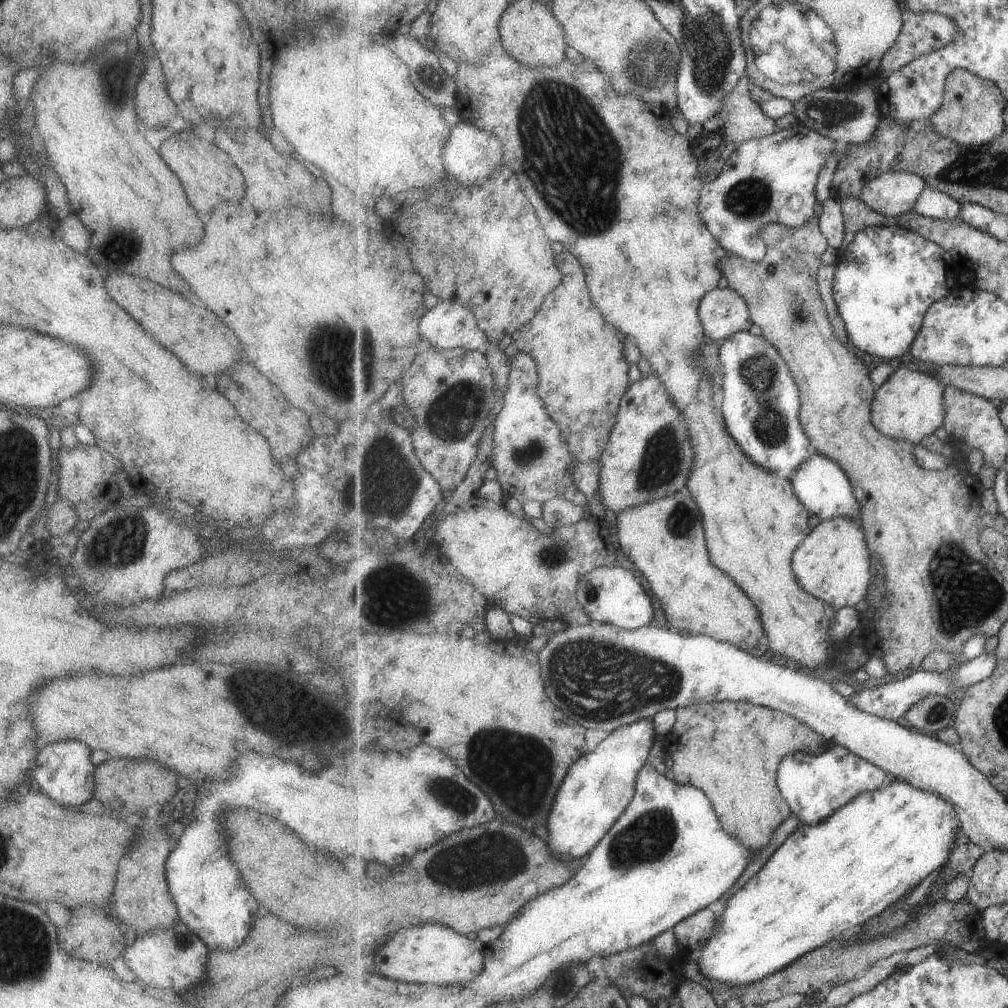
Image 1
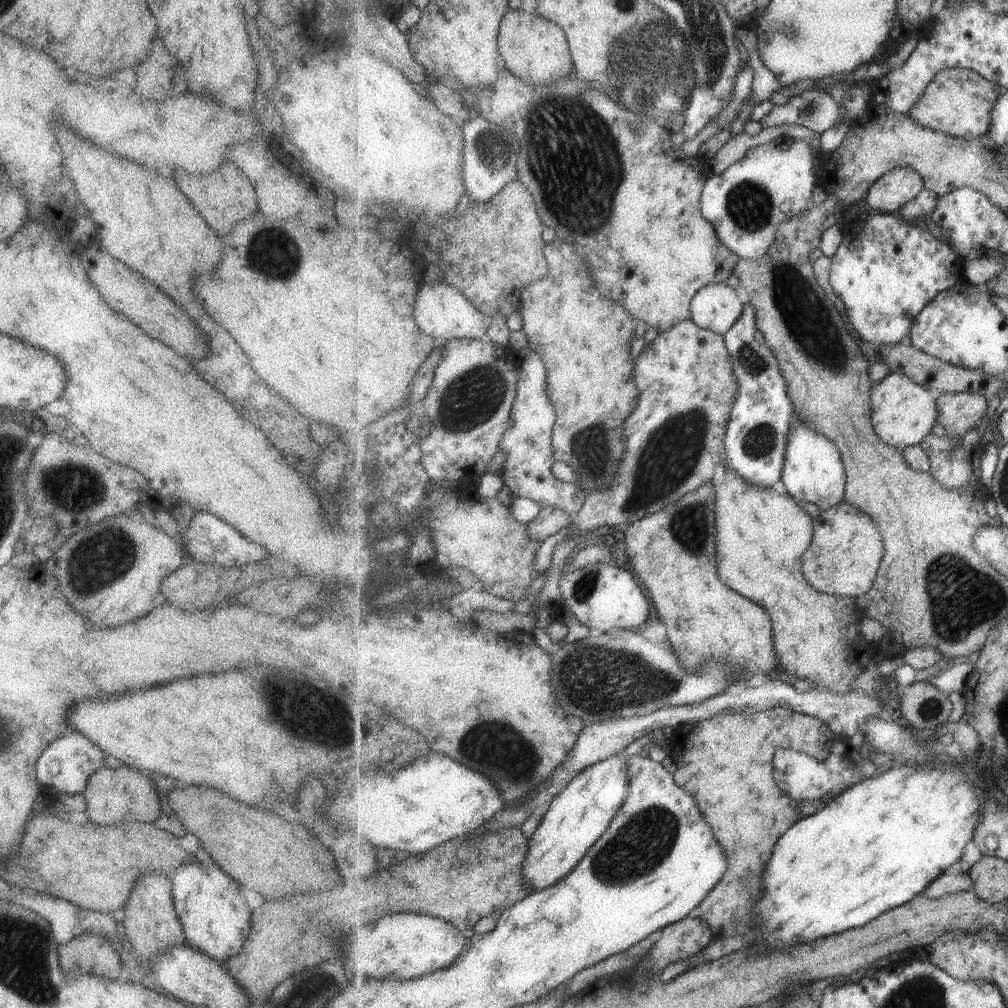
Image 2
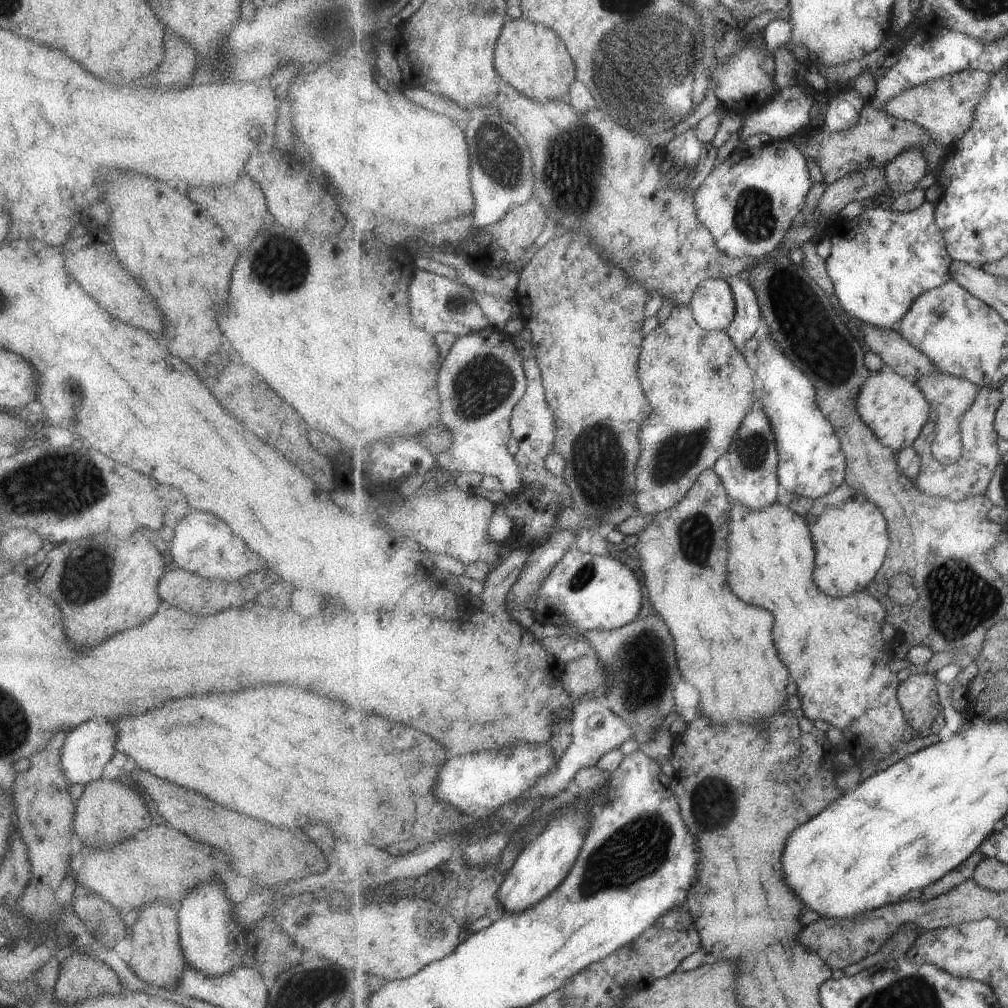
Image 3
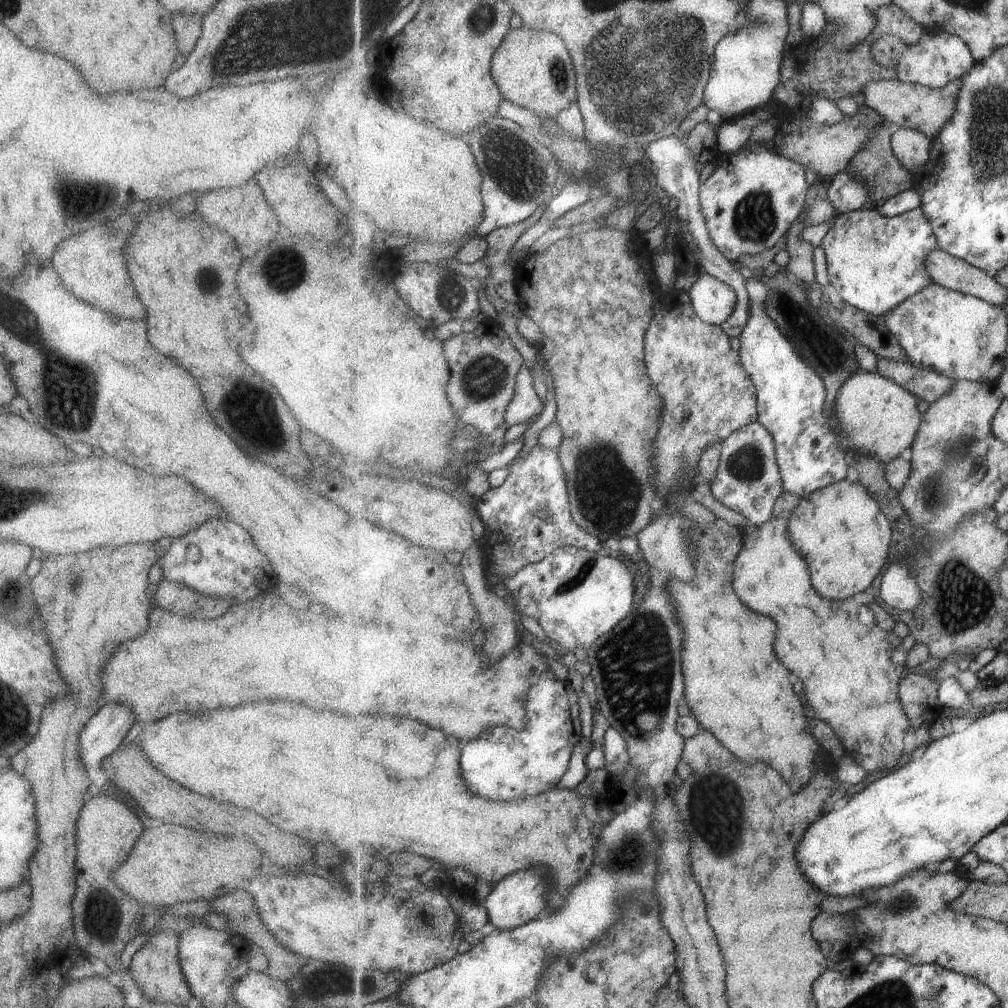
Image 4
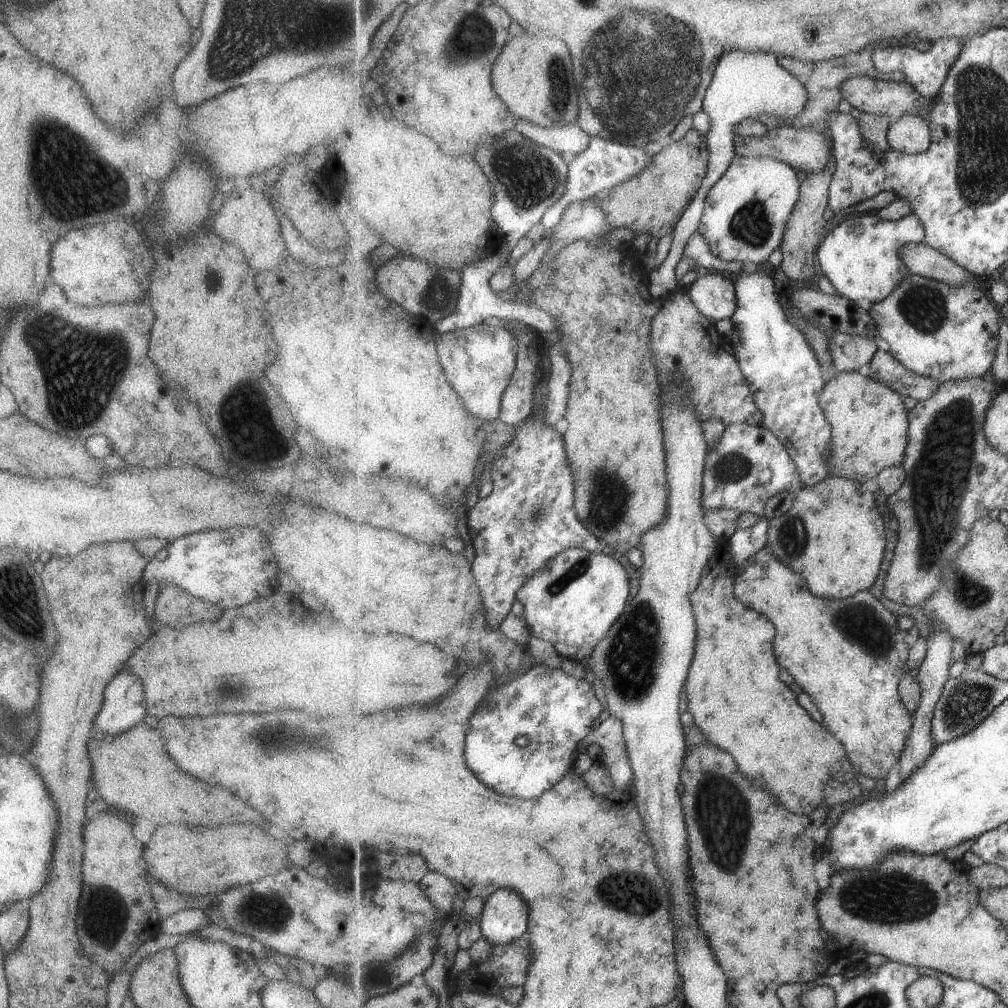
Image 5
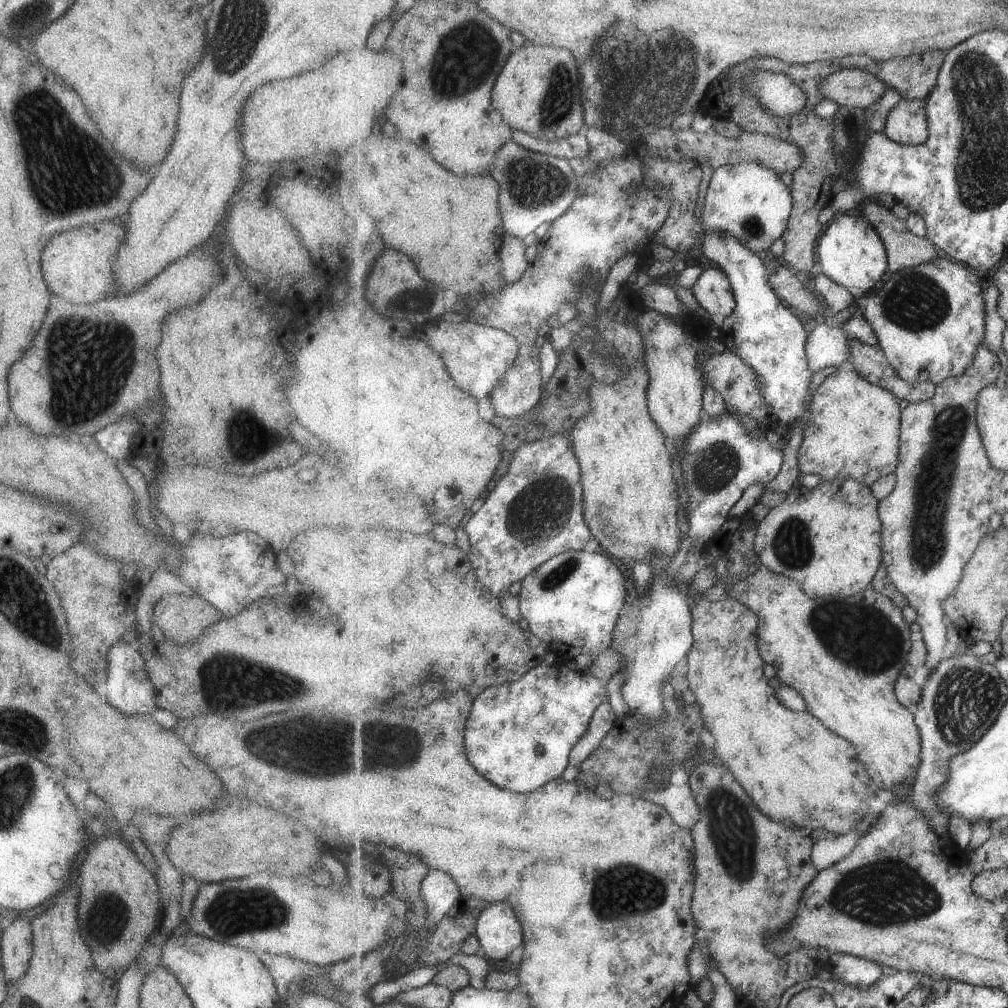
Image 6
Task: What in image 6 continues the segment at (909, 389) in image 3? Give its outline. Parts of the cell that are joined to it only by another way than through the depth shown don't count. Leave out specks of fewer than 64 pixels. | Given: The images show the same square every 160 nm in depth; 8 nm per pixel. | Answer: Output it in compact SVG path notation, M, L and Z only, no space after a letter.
M837 368L818 386L813 394L812 420L803 430L797 460L800 474L819 475L823 481L855 479L863 484L875 484L877 480L897 470L900 455L901 406L893 392L870 383L855 368Z

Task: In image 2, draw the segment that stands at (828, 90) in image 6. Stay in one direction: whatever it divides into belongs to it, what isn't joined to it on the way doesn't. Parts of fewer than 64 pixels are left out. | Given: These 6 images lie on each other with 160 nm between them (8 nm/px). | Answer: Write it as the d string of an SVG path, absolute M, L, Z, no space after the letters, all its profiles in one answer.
M952 67L939 72L910 116L926 128L966 140L985 137L993 124L993 108L1003 90L978 74L977 69Z

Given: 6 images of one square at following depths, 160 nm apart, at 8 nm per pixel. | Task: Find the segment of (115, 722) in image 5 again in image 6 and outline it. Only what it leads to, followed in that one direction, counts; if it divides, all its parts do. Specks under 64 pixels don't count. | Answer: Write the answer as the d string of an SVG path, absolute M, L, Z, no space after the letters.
M117 641L106 654L106 701L123 715L150 714L157 708L154 684L148 677L143 657L135 643Z

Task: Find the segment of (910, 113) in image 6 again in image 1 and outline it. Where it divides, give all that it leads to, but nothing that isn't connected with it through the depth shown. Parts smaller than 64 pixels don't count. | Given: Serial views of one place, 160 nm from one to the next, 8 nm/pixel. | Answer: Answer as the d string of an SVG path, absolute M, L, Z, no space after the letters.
M891 171L870 180L860 198L877 213L897 218L914 210L927 186L921 175Z

